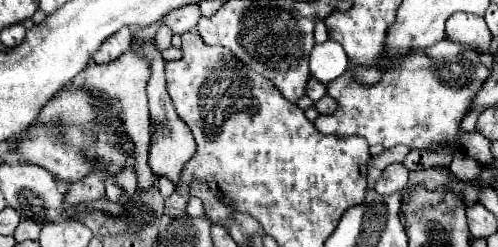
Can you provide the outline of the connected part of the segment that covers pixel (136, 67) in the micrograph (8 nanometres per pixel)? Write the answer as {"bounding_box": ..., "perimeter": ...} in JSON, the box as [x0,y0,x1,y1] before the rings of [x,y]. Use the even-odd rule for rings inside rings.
{"bounding_box":[86,49,154,191],"perimeter":[[[128,49],[128,53],[120,55],[116,61],[110,61],[106,65],[92,65],[86,69],[86,87],[98,89],[106,97],[114,97],[124,105],[124,127],[128,137],[134,143],[134,169],[138,177],[138,189],[148,191],[154,187],[154,173],[148,165],[148,145],[150,145],[150,113],[148,113],[148,95],[146,95],[146,83],[150,77],[150,65],[146,57],[140,57],[134,49]]]}

